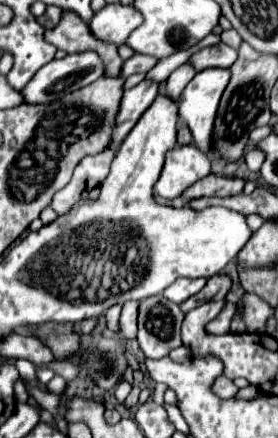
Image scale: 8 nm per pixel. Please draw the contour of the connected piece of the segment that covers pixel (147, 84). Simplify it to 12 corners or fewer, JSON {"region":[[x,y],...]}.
{"region":[[149,78],[125,90],[113,150],[157,98],[159,84]]}

